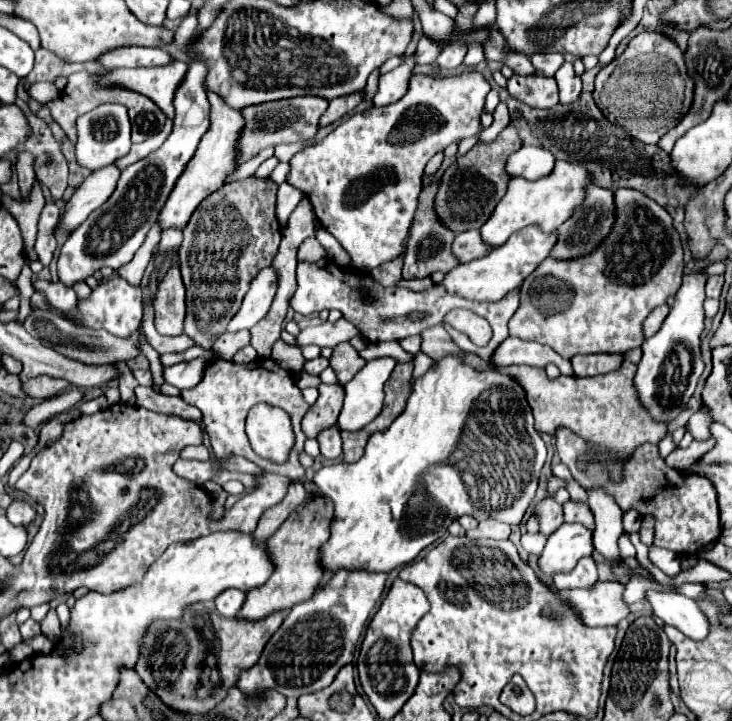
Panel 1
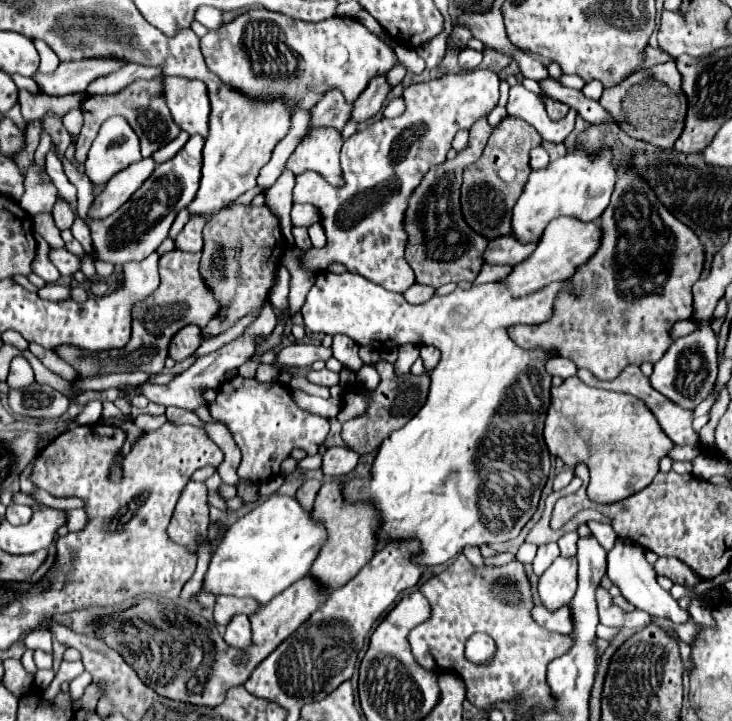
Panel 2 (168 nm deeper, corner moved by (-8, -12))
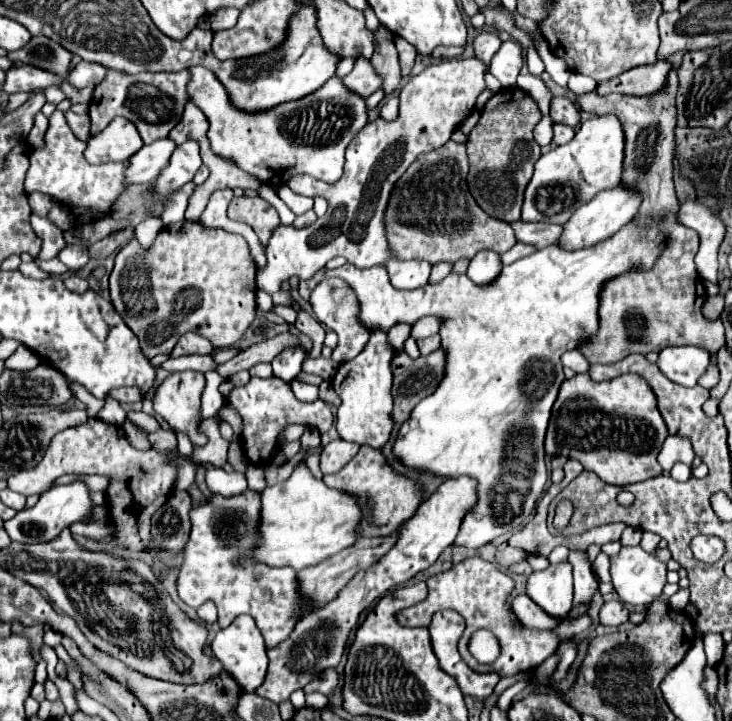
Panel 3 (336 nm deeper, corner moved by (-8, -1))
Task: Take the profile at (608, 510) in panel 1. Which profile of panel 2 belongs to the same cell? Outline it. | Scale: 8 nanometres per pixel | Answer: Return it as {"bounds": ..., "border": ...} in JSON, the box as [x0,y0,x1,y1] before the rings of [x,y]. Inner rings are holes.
{"bounds":[607,538,689,624],"border":[[[617,538],[617,544],[615,548],[607,554],[607,576],[609,580],[613,582],[613,586],[617,586],[623,594],[623,598],[633,604],[635,608],[639,610],[645,610],[649,612],[651,616],[663,616],[663,618],[669,618],[677,624],[683,624],[689,620],[689,614],[685,610],[679,608],[677,600],[671,596],[671,592],[663,590],[661,584],[657,582],[657,572],[655,568],[645,560],[645,554],[643,554],[643,548],[639,546],[633,546],[631,540],[623,540],[623,538]]]}

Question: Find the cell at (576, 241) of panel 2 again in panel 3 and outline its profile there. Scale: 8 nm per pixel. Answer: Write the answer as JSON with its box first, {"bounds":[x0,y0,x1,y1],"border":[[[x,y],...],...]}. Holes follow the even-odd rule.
{"bounds":[557,185,641,249],"border":[[[617,185],[611,191],[597,193],[591,201],[579,205],[579,209],[563,225],[563,233],[559,235],[557,245],[561,249],[583,249],[587,245],[597,245],[599,241],[615,235],[623,225],[627,225],[635,217],[637,209],[639,209],[639,203],[641,203],[639,193],[635,193],[631,189],[625,189],[623,185]]]}

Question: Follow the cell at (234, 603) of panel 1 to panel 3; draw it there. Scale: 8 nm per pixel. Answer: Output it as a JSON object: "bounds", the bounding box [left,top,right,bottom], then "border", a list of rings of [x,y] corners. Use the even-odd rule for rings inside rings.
{"bounds":[211,615,267,693],"border":[[[247,615],[237,617],[227,629],[221,629],[211,643],[211,651],[223,663],[225,671],[233,675],[233,679],[241,685],[245,693],[253,693],[263,683],[265,671],[267,671],[267,653],[265,653],[263,637],[251,617]]]}

